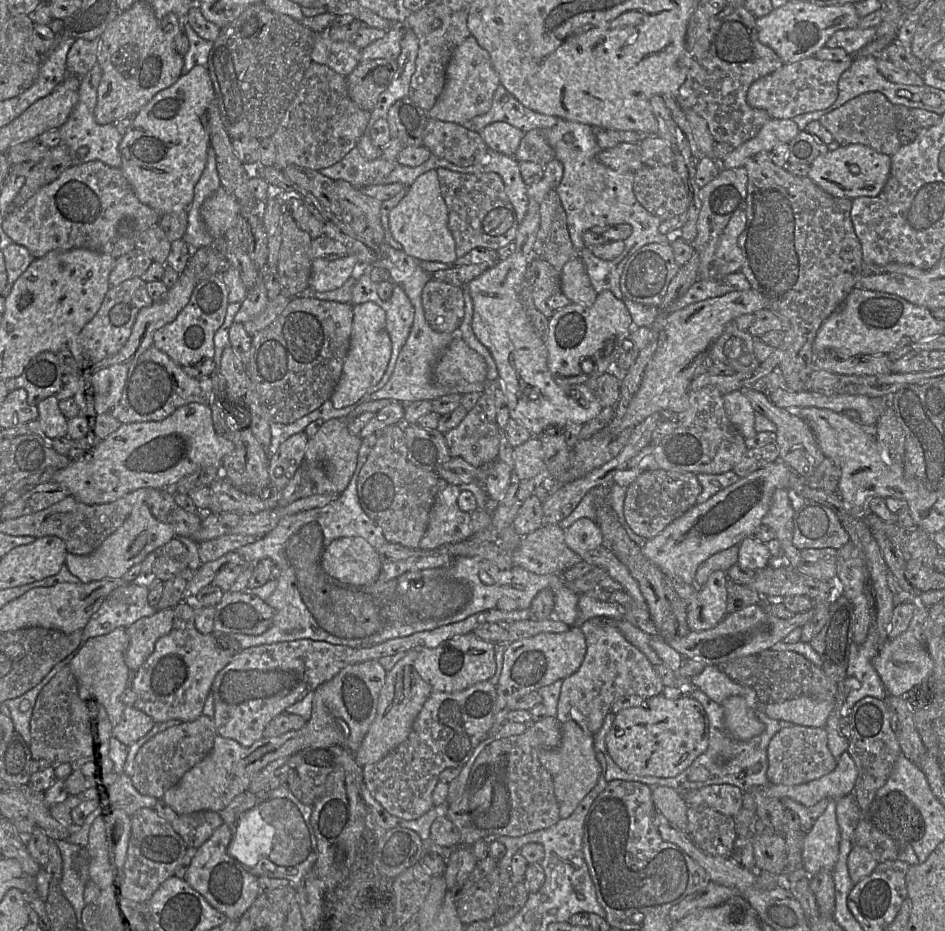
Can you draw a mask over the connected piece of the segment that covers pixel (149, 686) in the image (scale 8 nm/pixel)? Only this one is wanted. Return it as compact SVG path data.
M186 598L174 607L174 621L171 631L160 637L154 651L145 663L135 672L131 688L136 694L133 706L150 716L155 723L178 719L182 722L196 720L202 715L214 678L220 670L231 662L237 652L221 648L217 643L216 634L202 634L195 627L195 610L193 598Z

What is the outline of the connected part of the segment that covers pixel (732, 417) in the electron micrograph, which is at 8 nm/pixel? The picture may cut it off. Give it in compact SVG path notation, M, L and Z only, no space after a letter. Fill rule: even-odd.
M736 390L723 395L723 406L731 423L745 439L753 438L756 435L755 410L741 391Z

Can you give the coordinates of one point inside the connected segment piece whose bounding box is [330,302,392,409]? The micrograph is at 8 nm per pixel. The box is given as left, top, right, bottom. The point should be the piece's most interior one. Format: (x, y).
(370, 350)

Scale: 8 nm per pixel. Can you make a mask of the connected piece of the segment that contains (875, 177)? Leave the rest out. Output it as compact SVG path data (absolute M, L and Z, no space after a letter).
M850 144L816 157L810 164L807 176L834 197L855 199L877 196L885 186L890 170L891 156L863 144Z

